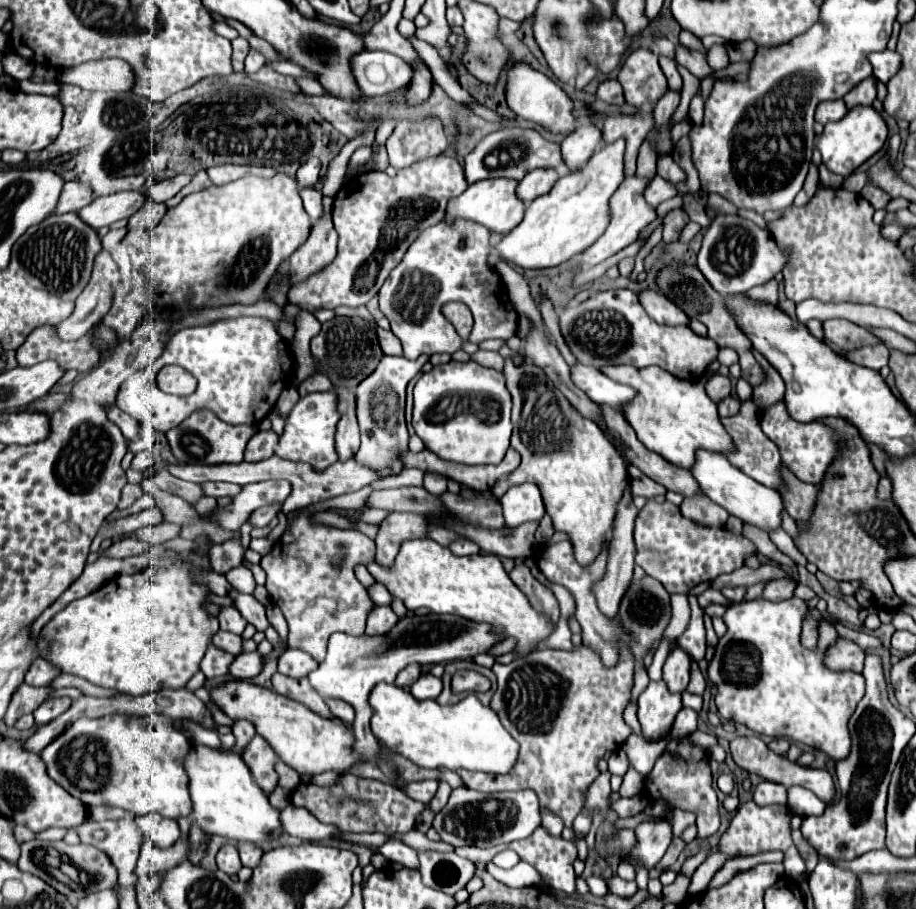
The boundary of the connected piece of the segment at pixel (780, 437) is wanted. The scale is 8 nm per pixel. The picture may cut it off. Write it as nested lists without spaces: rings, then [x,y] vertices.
[[[778,401],[760,411],[760,427],[780,447],[780,453],[784,455],[782,459],[792,469],[792,473],[800,481],[806,481],[806,483],[820,485],[820,481],[824,481],[824,475],[826,475],[828,467],[832,465],[832,461],[836,461],[840,457],[840,453],[846,449],[842,445],[840,435],[834,431],[834,427],[820,423],[820,421],[814,421],[814,423],[794,421],[788,415],[784,401]]]

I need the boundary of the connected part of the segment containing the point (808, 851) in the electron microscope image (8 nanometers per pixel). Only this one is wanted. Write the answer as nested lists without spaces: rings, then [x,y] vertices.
[[[794,831],[792,833],[792,839],[794,839],[794,843],[796,843],[796,847],[800,849],[800,855],[802,855],[802,859],[806,861],[806,879],[802,879],[801,882],[804,882],[808,879],[810,873],[816,867],[816,863],[818,863],[818,859],[820,859],[820,855],[814,851],[814,847],[800,835],[800,831]]]

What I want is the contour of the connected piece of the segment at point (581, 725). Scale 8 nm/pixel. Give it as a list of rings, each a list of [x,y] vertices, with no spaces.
[[[616,641],[616,643],[620,649],[620,657],[614,667],[604,667],[600,655],[586,645],[574,647],[572,651],[538,649],[536,653],[518,657],[508,665],[494,663],[492,671],[498,679],[498,689],[490,701],[490,707],[498,713],[502,725],[510,731],[510,735],[520,743],[520,759],[516,767],[506,775],[462,769],[458,775],[462,777],[464,785],[484,793],[532,789],[536,791],[542,809],[556,813],[564,821],[564,827],[572,827],[574,817],[582,809],[582,793],[600,775],[598,761],[604,759],[606,753],[616,751],[622,745],[622,741],[626,741],[628,735],[632,733],[632,729],[622,719],[622,711],[628,703],[628,695],[632,687],[634,659],[628,653],[624,641]]]

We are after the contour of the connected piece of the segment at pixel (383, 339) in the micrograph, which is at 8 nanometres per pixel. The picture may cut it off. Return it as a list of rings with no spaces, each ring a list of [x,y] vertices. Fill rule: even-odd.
[[[376,327],[376,335],[380,339],[380,347],[382,347],[384,355],[402,355],[402,345],[392,331]]]

